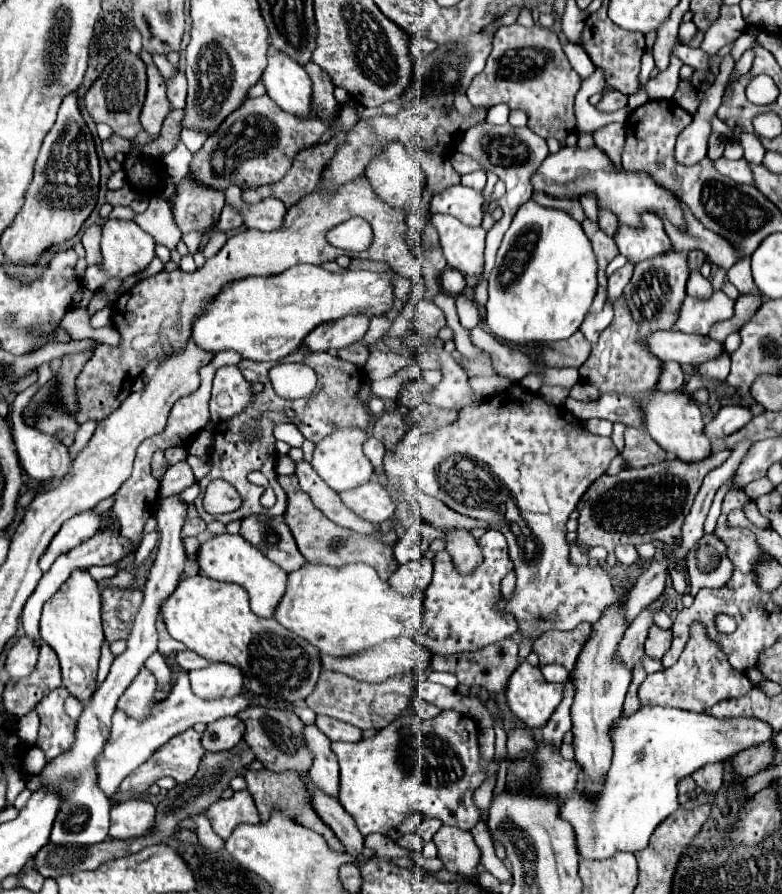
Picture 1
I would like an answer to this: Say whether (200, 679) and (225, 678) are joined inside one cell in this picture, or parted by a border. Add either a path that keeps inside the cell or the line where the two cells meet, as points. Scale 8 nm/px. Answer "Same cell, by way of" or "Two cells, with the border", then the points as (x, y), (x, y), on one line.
Same cell, by way of (213, 678)

